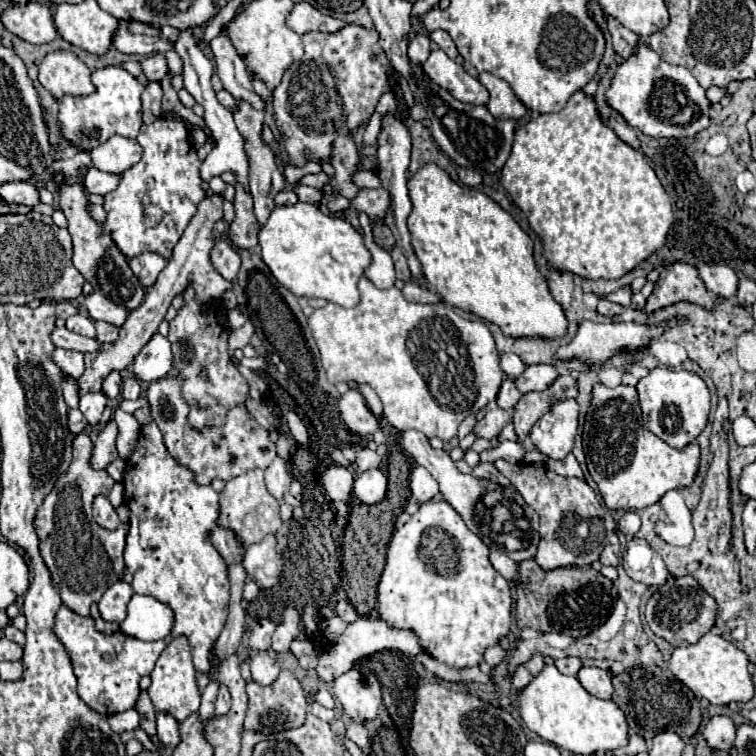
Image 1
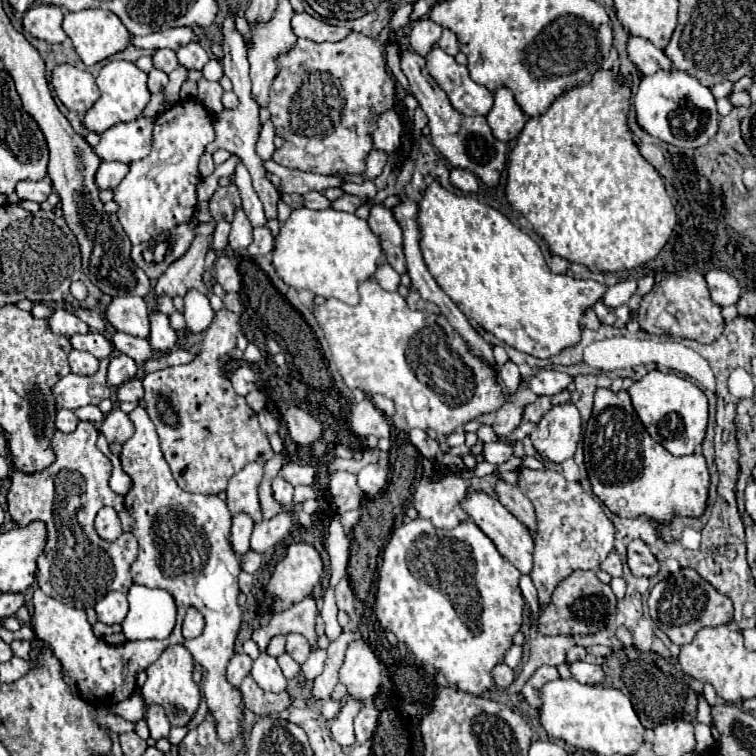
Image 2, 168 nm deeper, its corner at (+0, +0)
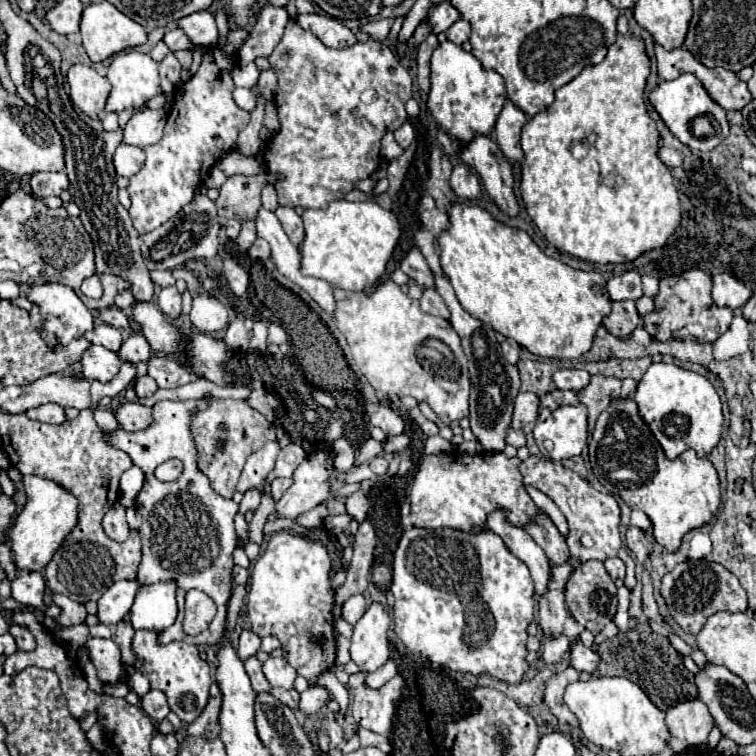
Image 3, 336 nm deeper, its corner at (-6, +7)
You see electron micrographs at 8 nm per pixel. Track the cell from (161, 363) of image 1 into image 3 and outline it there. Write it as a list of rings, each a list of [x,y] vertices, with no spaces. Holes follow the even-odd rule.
[[[164,287],[164,289],[160,289],[160,293],[158,293],[158,307],[170,319],[178,319],[180,317],[182,301],[180,301],[180,293],[176,291],[176,287]]]

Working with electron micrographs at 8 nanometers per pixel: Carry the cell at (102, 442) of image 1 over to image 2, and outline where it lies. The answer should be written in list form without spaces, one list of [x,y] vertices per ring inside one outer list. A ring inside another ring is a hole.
[[[114,408],[110,414],[106,414],[100,432],[106,436],[106,440],[124,444],[134,434],[134,424],[128,414],[124,414],[120,408]]]

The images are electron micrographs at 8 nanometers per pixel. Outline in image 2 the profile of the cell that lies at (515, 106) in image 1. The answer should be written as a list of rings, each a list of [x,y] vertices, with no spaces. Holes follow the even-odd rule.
[[[500,88],[494,94],[494,106],[486,116],[488,126],[492,128],[494,138],[502,142],[512,142],[518,138],[526,124],[526,116],[516,104],[512,92],[508,88]]]

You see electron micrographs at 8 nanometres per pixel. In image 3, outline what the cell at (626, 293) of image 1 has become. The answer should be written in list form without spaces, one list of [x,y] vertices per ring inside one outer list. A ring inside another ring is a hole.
[[[468,203],[448,205],[450,229],[438,235],[442,271],[450,279],[458,301],[474,317],[492,325],[498,333],[514,339],[520,347],[540,357],[574,359],[590,351],[598,325],[610,313],[610,297],[606,293],[606,277],[596,271],[580,271],[548,257],[532,237],[516,227],[496,221],[486,209]]]

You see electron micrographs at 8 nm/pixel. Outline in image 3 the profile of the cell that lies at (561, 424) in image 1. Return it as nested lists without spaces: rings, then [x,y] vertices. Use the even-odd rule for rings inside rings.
[[[578,403],[554,409],[544,423],[536,423],[534,439],[540,453],[548,459],[562,461],[580,455],[588,441],[586,407]]]

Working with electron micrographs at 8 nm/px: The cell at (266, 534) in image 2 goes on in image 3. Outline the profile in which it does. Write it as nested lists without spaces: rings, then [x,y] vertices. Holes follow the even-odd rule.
[[[316,453],[310,459],[306,459],[294,473],[294,485],[282,495],[282,499],[276,503],[276,515],[278,519],[296,519],[304,511],[310,511],[312,507],[320,505],[330,497],[330,475],[332,475],[332,459],[326,453]]]

